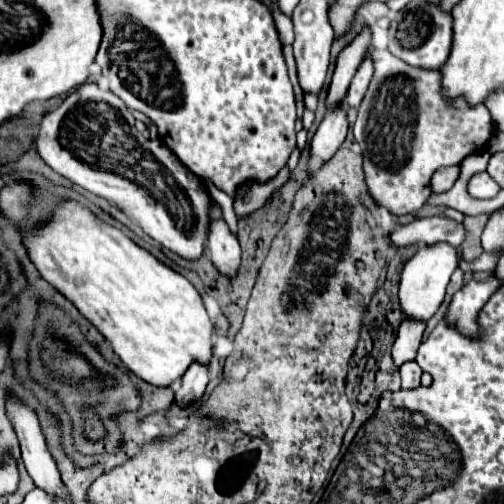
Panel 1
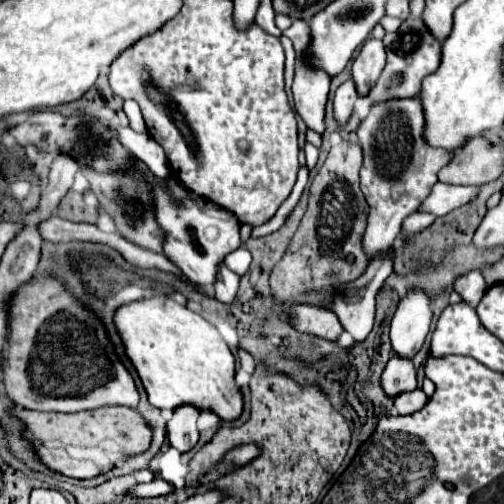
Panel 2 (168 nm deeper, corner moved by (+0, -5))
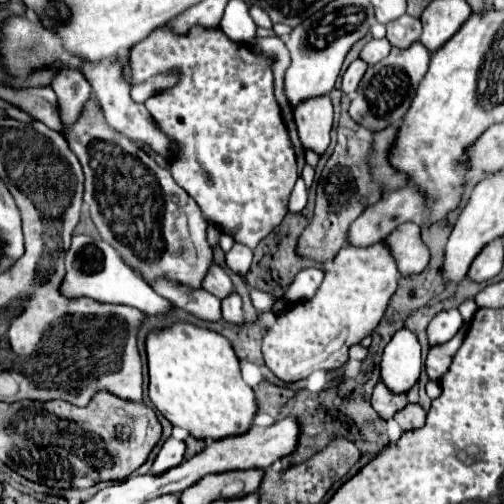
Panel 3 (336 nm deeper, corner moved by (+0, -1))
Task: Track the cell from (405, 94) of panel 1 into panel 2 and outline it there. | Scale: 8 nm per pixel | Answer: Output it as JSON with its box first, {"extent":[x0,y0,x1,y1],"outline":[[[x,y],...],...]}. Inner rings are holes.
{"extent":[359,98,453,260],"outline":[[[419,98],[387,102],[387,106],[371,106],[369,116],[359,126],[359,142],[363,148],[361,190],[371,208],[369,224],[363,234],[363,252],[369,260],[387,256],[399,236],[403,220],[419,208],[431,186],[437,182],[437,172],[451,160],[453,154],[431,148],[423,140],[423,110]]]}

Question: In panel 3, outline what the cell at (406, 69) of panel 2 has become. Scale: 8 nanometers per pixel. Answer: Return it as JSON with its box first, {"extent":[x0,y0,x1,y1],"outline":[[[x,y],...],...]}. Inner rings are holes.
{"extent":[349,42,431,132],"outline":[[[413,42],[407,50],[399,50],[397,46],[393,46],[387,58],[367,68],[349,106],[351,118],[373,132],[397,124],[409,110],[417,86],[429,68],[429,60],[431,60],[431,52],[421,42]]]}

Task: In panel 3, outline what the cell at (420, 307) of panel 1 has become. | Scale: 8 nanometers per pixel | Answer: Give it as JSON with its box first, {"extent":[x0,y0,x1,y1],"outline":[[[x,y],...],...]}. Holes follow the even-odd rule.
{"extent":[381,328,421,392],"outline":[[[401,328],[385,346],[381,360],[381,380],[393,392],[409,392],[421,372],[421,344],[415,332]]]}

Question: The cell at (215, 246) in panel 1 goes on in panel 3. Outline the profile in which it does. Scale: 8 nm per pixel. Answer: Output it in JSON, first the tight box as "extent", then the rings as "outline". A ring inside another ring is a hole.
{"extent":[221,292,243,324],"outline":[[[231,292],[227,298],[223,298],[221,300],[221,308],[223,308],[223,318],[227,322],[233,322],[233,324],[241,324],[243,322],[241,296],[237,292]]]}

